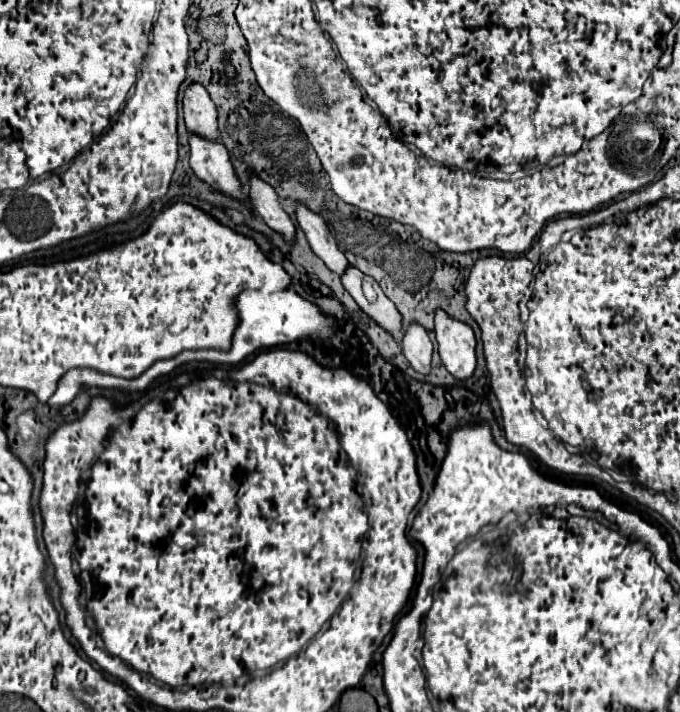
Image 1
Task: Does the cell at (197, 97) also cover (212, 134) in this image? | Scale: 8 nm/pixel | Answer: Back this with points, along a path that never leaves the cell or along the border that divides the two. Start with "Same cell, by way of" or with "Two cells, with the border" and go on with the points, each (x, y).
Same cell, by way of (205, 114)

